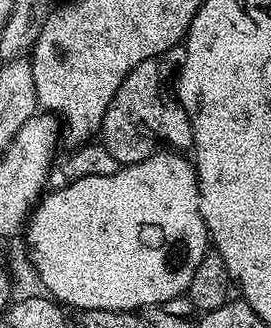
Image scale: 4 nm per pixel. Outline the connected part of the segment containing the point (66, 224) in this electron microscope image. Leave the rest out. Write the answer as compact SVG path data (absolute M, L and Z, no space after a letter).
M159 152L151 158L140 160L131 166L122 166L112 176L88 176L75 182L67 181L59 190L51 189L43 193L35 205L25 227L25 249L39 272L47 295L63 307L71 306L75 312L83 310L124 310L142 312L147 306L164 304L164 300L183 297L192 284L192 272L196 272L196 264L208 253L208 235L206 221L200 212L200 196L198 195L198 172L189 157L178 152Z

